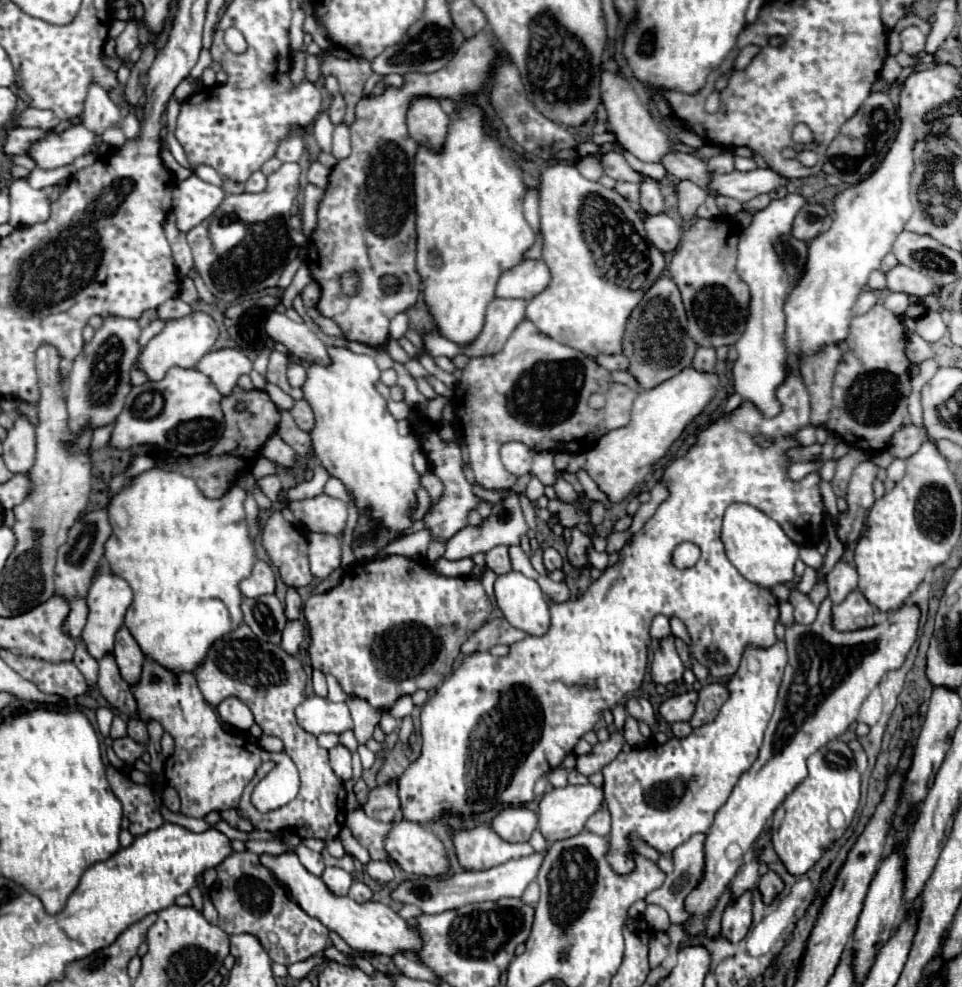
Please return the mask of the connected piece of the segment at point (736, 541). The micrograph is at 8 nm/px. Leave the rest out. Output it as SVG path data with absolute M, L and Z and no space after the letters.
M732 504L724 514L722 542L728 560L750 582L772 590L778 584L794 580L794 564L798 560L798 546L784 534L778 522L750 504Z

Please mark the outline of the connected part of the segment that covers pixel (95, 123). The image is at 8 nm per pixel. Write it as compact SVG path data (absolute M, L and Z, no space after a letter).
M90 84L88 96L84 100L82 124L96 134L98 142L100 142L100 136L102 136L104 128L108 128L112 124L118 124L120 118L122 118L120 108L116 108L112 104L112 100L108 98L108 92L100 84Z

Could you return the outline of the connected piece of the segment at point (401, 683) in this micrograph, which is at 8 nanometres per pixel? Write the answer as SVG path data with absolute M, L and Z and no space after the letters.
M396 554L386 556L386 558L374 558L374 560L368 560L368 562L358 562L358 564L350 566L346 570L342 582L336 588L332 588L326 594L310 596L306 600L306 606L304 606L304 616L306 616L306 622L310 626L310 634L312 634L312 644L310 644L312 666L322 670L324 674L332 674L348 696L358 696L358 698L370 702L374 708L380 708L380 710L390 710L400 696L406 696L406 694L412 696L416 690L426 690L426 692L436 690L452 674L452 666L454 666L454 662L456 662L456 658L460 654L460 646L466 642L466 638L472 632L476 632L482 624L486 624L490 612L492 612L492 604L490 604L490 598L486 596L486 592L482 588L480 578L472 578L472 576L460 576L460 578L440 576L430 568L430 564L426 560L414 560L414 558L396 556Z

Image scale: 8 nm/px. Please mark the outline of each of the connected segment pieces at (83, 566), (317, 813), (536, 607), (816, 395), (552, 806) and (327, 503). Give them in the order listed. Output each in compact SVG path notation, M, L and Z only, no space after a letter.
M92 510L82 514L70 528L68 532L68 540L58 548L58 560L56 560L56 568L54 568L54 578L56 578L56 594L64 596L70 602L70 614L64 622L64 632L68 632L72 638L80 638L82 628L86 624L86 616L88 616L88 606L86 606L86 594L94 576L94 568L100 564L102 556L104 556L104 544L110 538L110 522L108 522L108 510Z
M240 624L234 632L214 642L206 660L196 670L196 680L202 696L210 706L218 706L230 696L242 700L252 710L256 724L266 736L282 738L284 752L296 762L300 770L302 786L292 802L274 812L262 814L252 806L248 798L254 788L254 782L250 782L240 800L238 814L250 820L254 830L292 830L300 838L316 838L324 844L336 838L346 818L346 790L342 788L340 778L334 776L334 770L328 764L328 750L320 748L316 736L300 728L296 722L294 710L306 698L304 690L308 682L308 674L302 662L296 656L284 652L280 646L270 644L266 640L258 640L246 624Z
M520 572L502 574L494 584L494 596L504 618L518 630L542 636L550 628L550 610L536 580Z
M826 346L820 354L800 360L802 380L812 398L812 426L814 428L824 426L830 416L830 408L832 408L830 392L832 392L838 360L842 360L842 350L834 346Z
M584 784L584 786L564 786L564 788L552 788L550 792L544 794L540 800L540 810L538 810L538 824L540 832L544 838L554 844L556 840L566 840L584 830L586 820L604 808L604 790L594 786L594 784Z
M326 494L298 502L292 500L288 502L288 508L310 532L328 532L340 536L348 518L348 506L342 500Z

